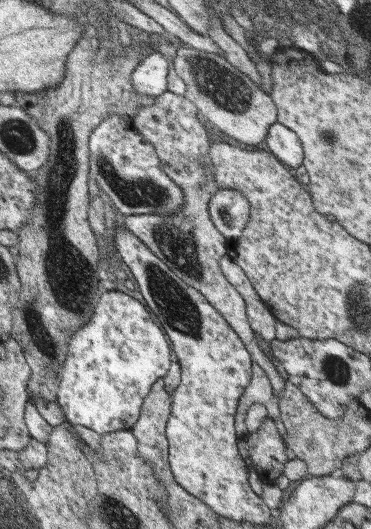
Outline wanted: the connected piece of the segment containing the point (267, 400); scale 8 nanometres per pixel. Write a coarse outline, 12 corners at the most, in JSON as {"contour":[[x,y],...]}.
{"contour":[[255,362],[255,382],[239,406],[239,430],[252,404],[261,404],[269,418],[279,419],[277,401],[264,370]]}

